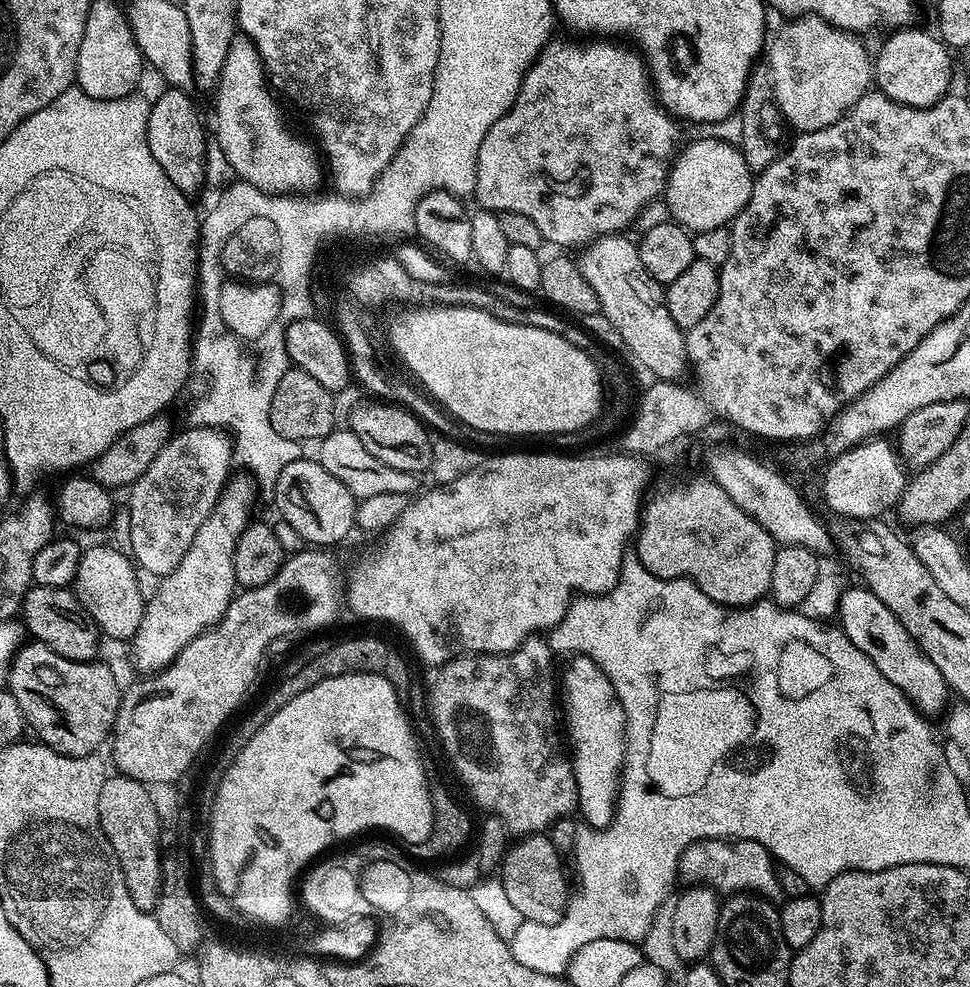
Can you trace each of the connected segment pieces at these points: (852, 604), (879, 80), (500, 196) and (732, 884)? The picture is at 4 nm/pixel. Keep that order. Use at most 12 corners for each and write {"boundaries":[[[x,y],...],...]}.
{"boundaries":[[[870,589],[841,591],[838,627],[919,713],[950,689]],[[917,26],[874,56],[874,84],[894,102],[929,108],[949,95],[947,44]],[[549,40],[474,200],[580,250],[661,199],[677,121],[644,57]],[[695,840],[685,885],[786,897],[777,861],[756,841]]]}

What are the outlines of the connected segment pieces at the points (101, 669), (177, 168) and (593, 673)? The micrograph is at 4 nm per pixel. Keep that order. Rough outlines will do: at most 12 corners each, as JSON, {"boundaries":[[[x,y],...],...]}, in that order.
{"boundaries":[[[28,642],[7,691],[39,743],[91,756],[122,687],[101,662]],[[165,87],[146,138],[166,178],[192,198],[210,140],[195,102]],[[577,655],[562,724],[587,827],[612,823],[624,711],[610,678]]]}

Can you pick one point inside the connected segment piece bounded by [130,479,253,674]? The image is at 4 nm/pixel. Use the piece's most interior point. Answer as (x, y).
(193, 598)

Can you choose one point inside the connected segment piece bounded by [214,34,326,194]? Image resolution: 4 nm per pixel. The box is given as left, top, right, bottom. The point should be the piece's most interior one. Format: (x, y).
(255, 142)

